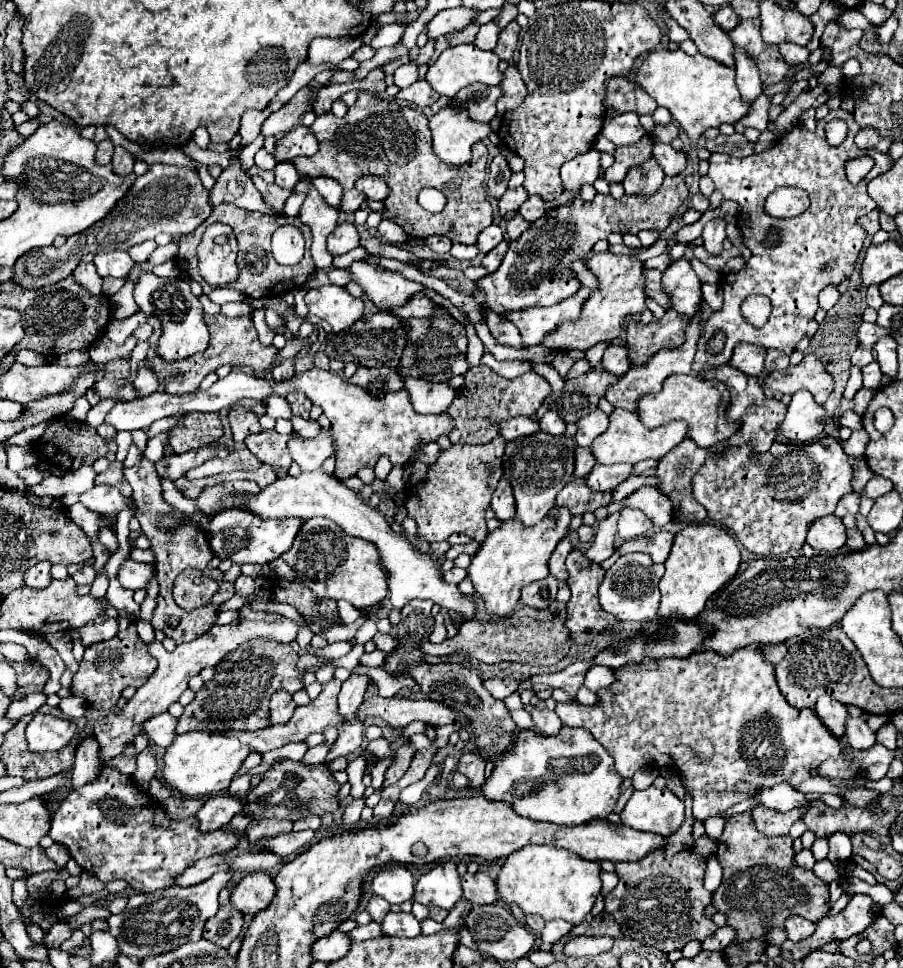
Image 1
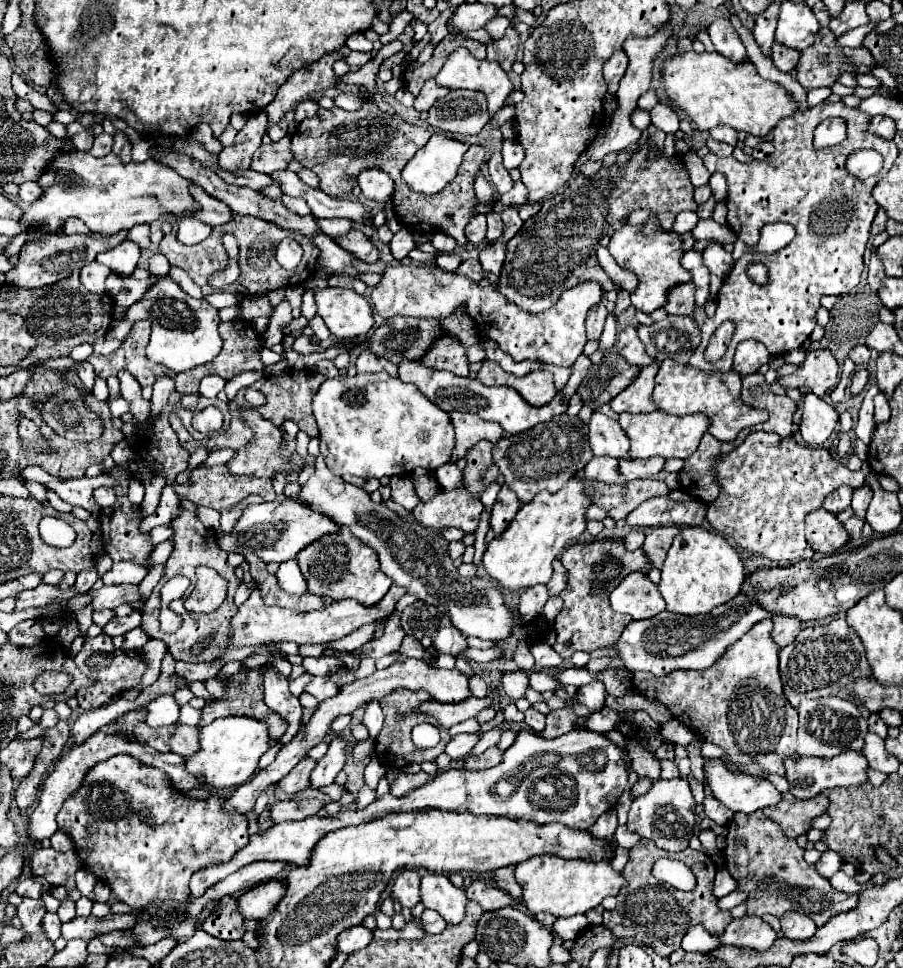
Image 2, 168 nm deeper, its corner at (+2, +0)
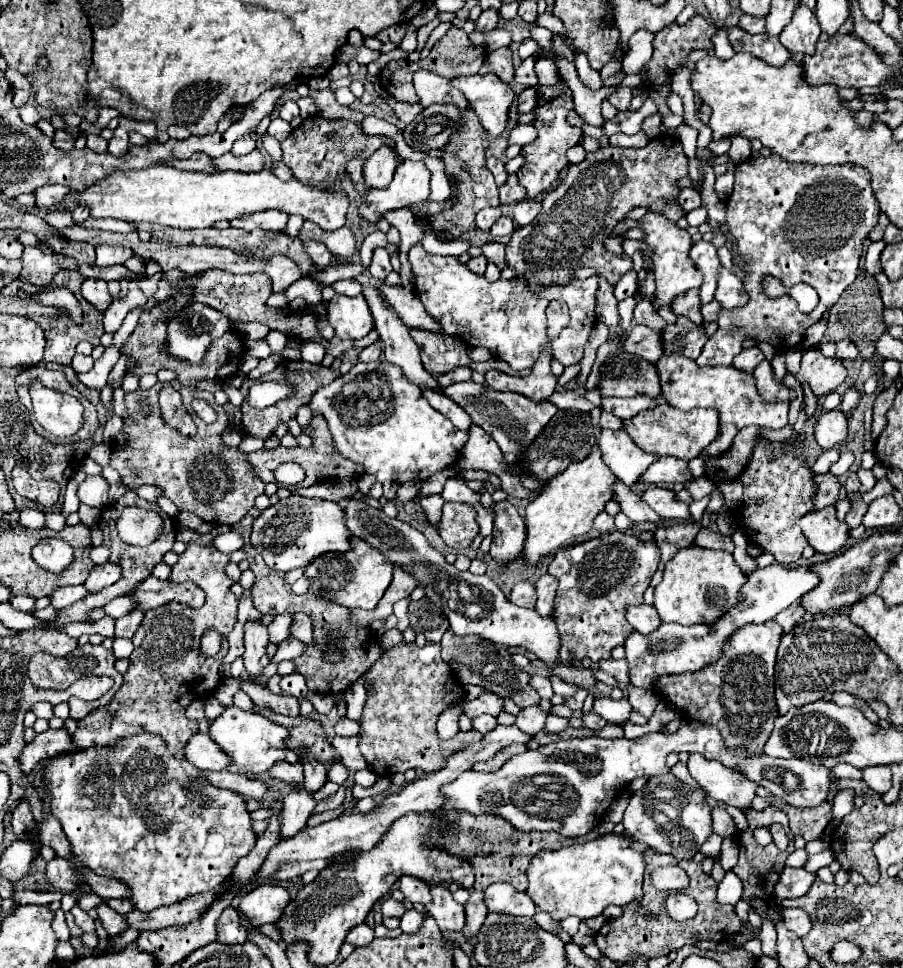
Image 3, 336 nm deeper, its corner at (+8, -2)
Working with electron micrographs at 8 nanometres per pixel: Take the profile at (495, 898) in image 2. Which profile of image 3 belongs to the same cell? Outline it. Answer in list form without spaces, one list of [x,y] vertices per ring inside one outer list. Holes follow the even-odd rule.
[[[490,884],[484,894],[490,912],[502,912],[512,916],[536,914],[536,904],[532,904],[532,898],[526,892],[514,890],[510,884]]]

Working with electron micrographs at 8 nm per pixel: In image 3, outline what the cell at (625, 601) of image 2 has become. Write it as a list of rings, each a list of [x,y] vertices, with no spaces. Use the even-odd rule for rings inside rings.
[[[646,604],[628,608],[626,618],[628,618],[628,622],[634,626],[634,630],[640,632],[640,634],[650,634],[650,632],[654,632],[656,628],[660,628],[660,624],[662,624],[660,618],[658,618],[656,608],[654,608],[654,606],[646,606]]]

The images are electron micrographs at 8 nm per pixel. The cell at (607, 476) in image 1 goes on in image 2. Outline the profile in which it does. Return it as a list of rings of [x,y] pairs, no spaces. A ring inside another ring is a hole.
[[[646,458],[646,460],[618,460],[618,472],[630,482],[638,478],[654,478],[660,474],[664,466],[664,458]]]

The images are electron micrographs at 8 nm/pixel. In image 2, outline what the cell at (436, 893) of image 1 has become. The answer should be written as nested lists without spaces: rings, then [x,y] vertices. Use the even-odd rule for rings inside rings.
[[[426,874],[420,882],[420,896],[422,904],[436,910],[448,924],[462,922],[466,894],[446,874]]]

